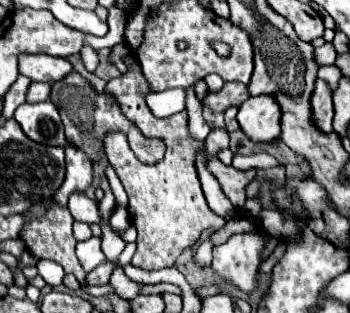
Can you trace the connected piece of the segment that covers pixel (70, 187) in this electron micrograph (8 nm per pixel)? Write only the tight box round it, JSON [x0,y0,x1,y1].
[52,144,94,206]

